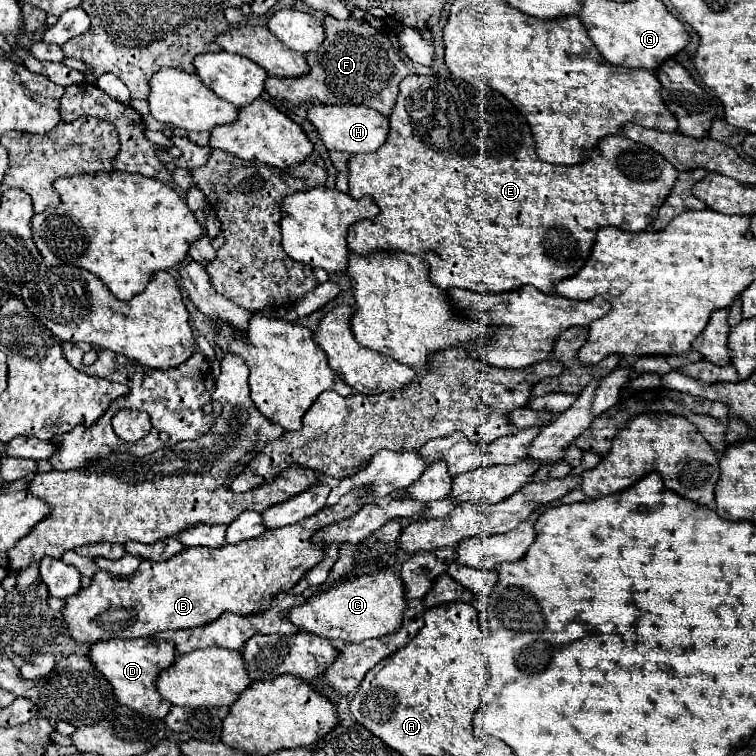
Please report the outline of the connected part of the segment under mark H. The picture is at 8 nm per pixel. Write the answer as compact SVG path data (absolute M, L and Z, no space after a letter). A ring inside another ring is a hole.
M312 105L308 111L308 121L318 129L326 149L346 151L346 153L372 153L382 141L386 141L390 123L382 113L366 105Z

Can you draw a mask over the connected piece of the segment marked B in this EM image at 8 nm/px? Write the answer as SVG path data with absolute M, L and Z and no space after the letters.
M326 507L320 513L306 517L304 521L298 521L296 525L264 531L260 537L242 541L238 545L224 545L220 549L190 547L162 563L142 561L138 571L126 579L112 577L106 571L96 571L88 589L80 589L78 595L68 597L64 601L62 615L64 615L64 621L68 623L68 635L78 643L92 645L104 639L116 639L116 637L132 639L132 637L148 637L168 629L200 627L218 619L226 611L236 615L246 615L246 617L264 613L266 609L270 609L270 603L278 593L288 593L302 579L302 575L310 571L314 563L318 563L324 557L322 547L310 543L310 537L320 527L326 527L334 521L336 517L332 509Z

